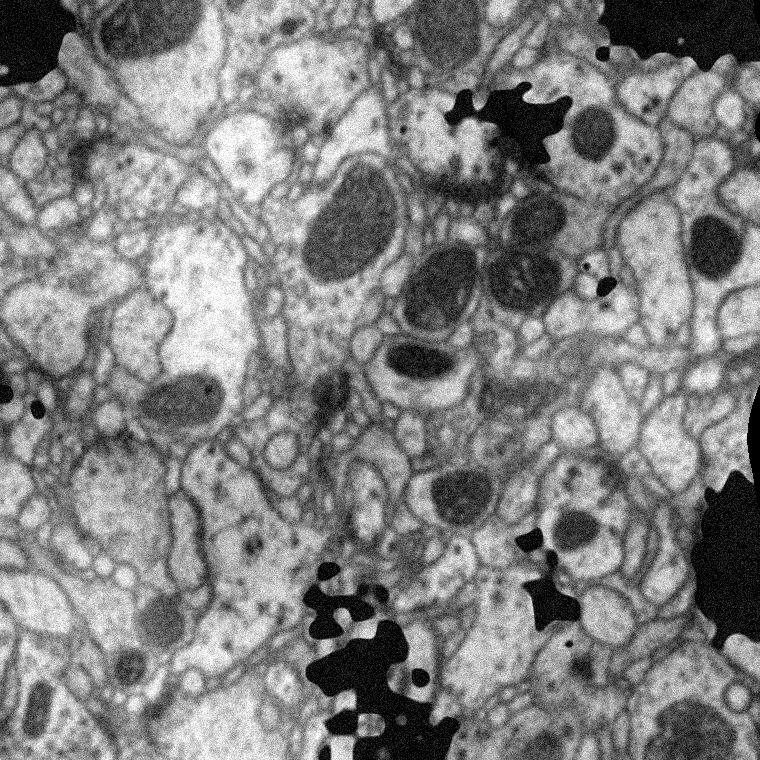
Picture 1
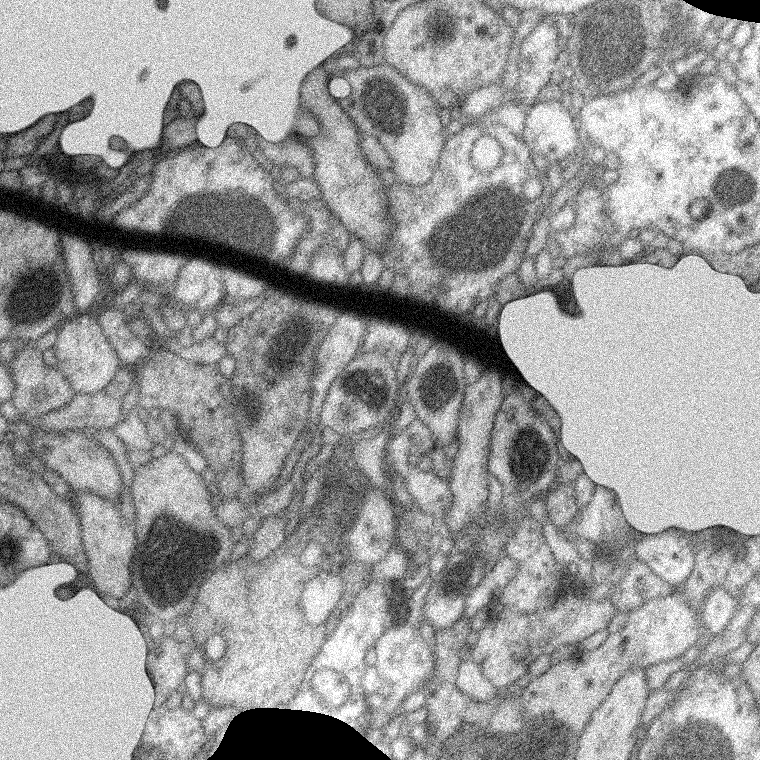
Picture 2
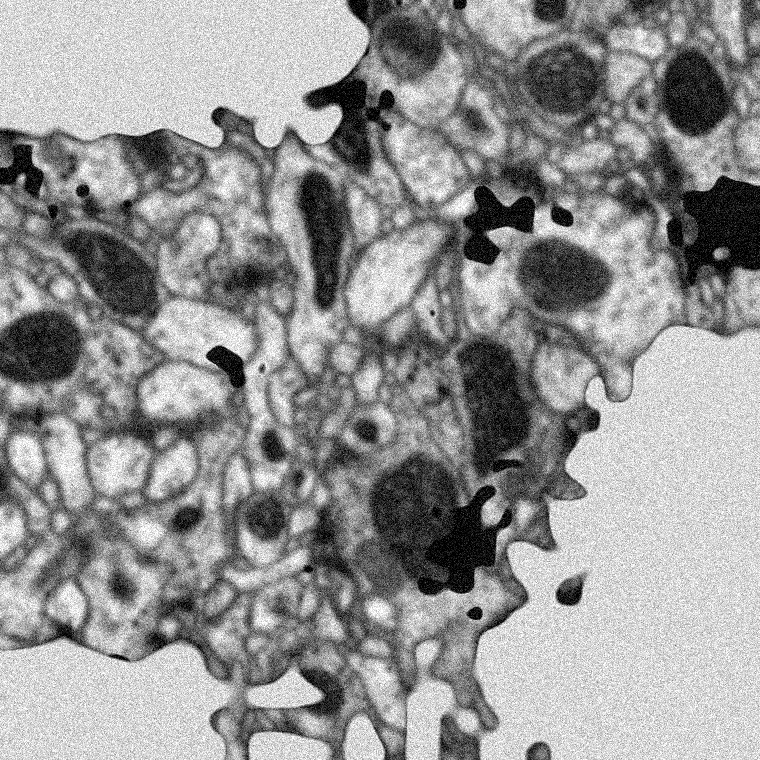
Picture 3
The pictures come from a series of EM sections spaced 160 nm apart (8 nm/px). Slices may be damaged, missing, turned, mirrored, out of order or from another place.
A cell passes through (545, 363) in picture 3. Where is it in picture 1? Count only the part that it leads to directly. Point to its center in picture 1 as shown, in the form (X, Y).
(139, 323)

